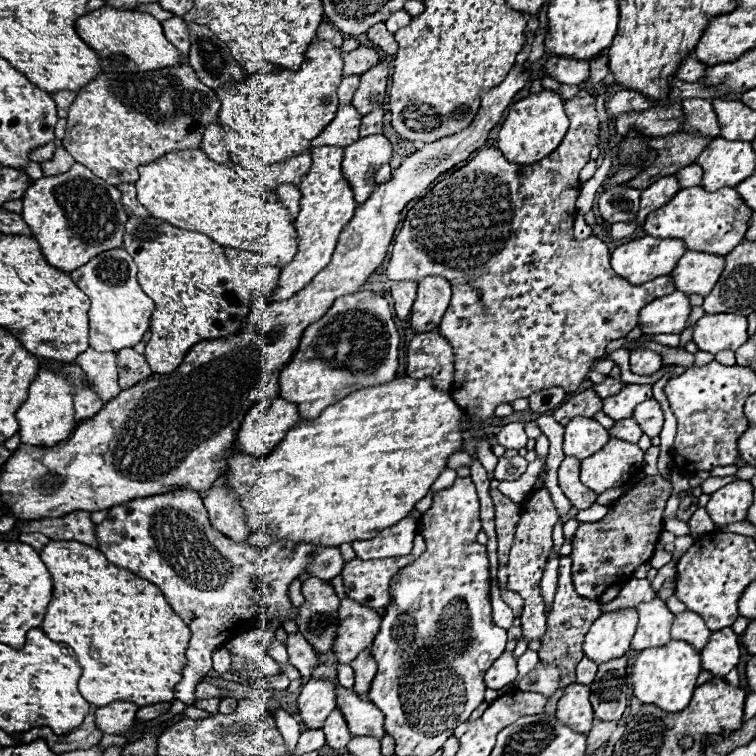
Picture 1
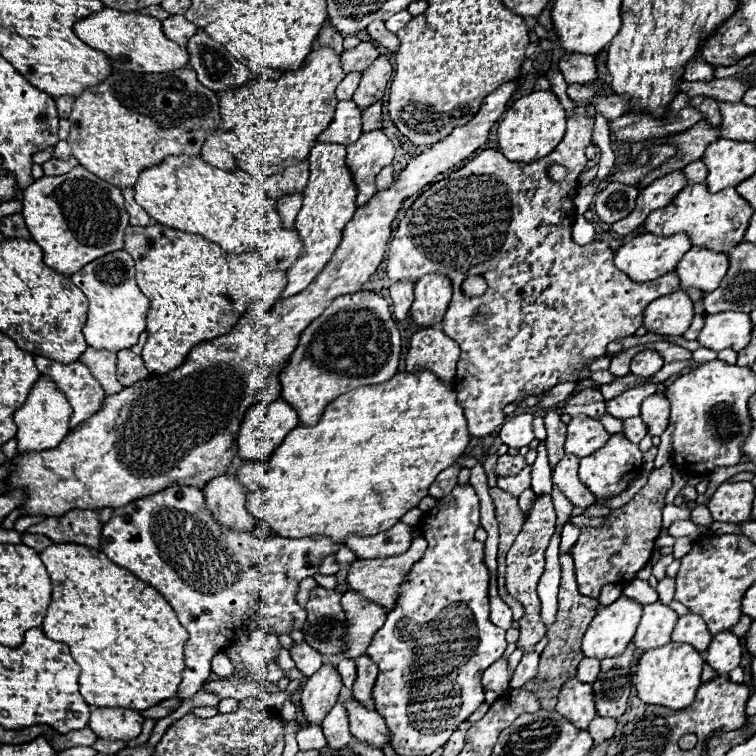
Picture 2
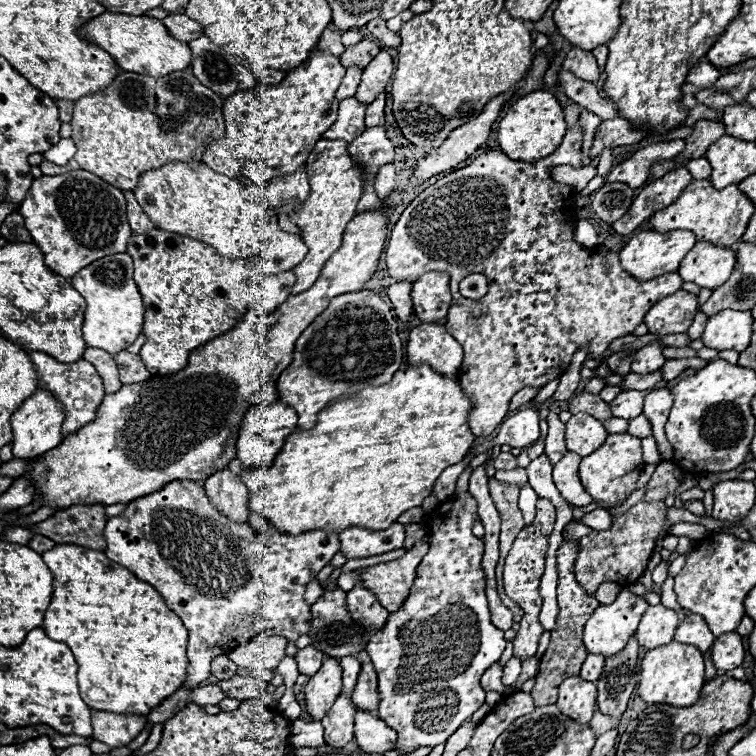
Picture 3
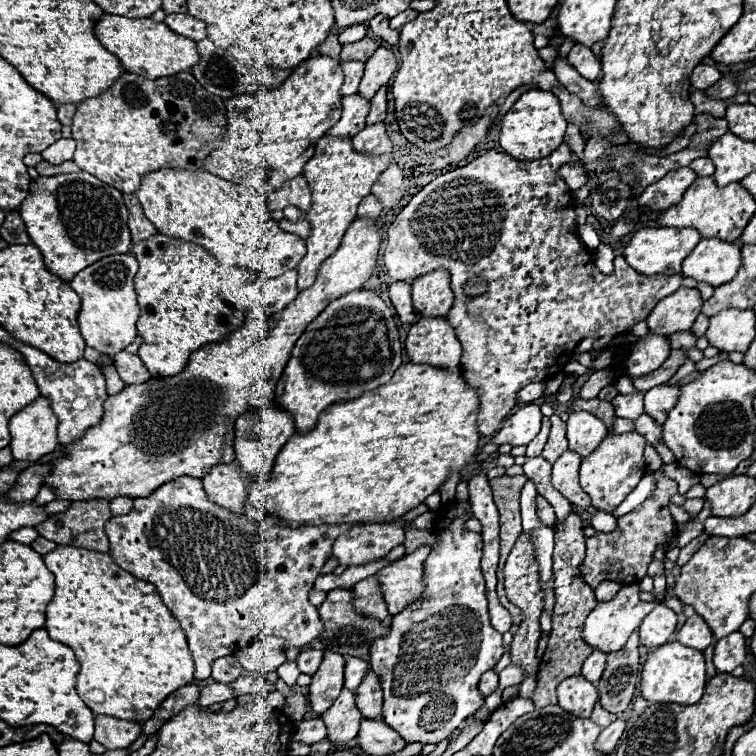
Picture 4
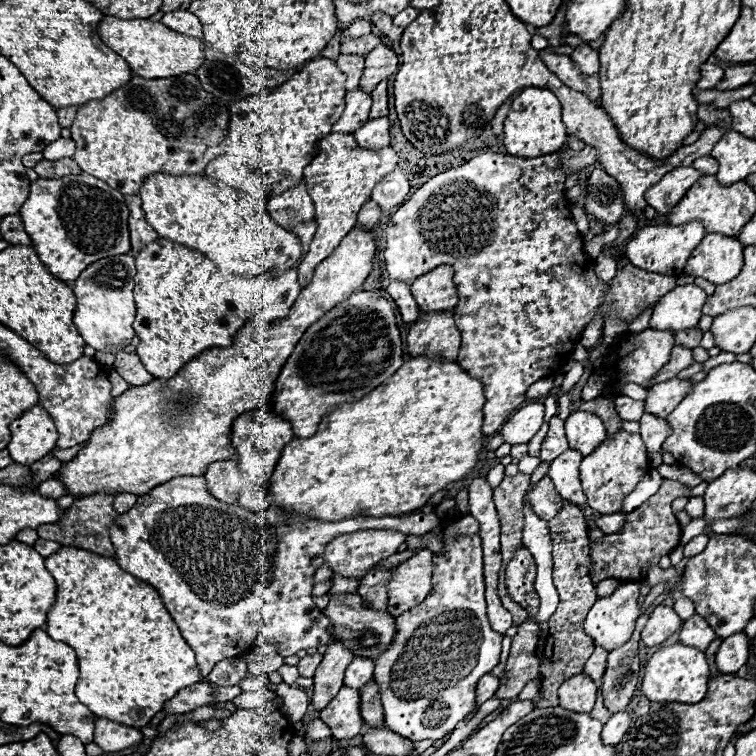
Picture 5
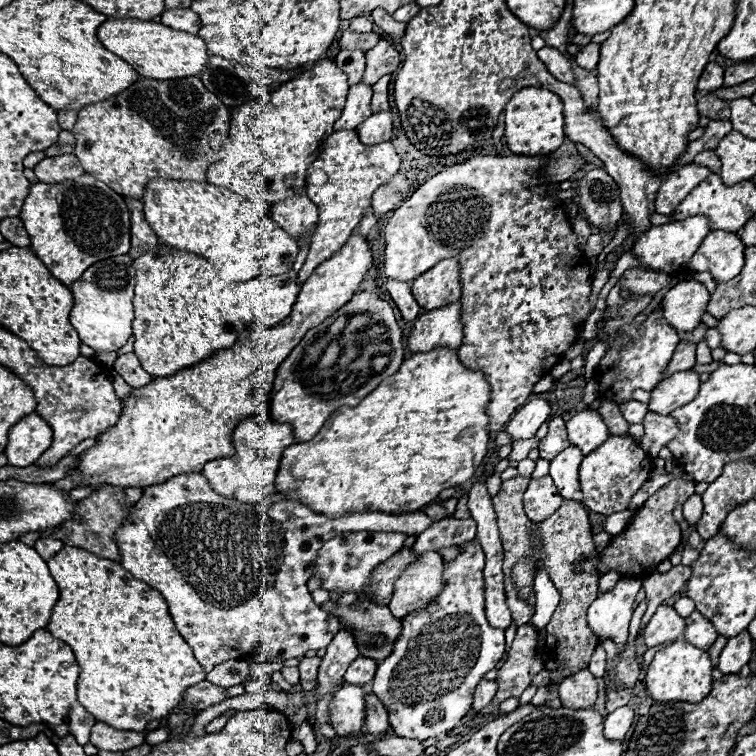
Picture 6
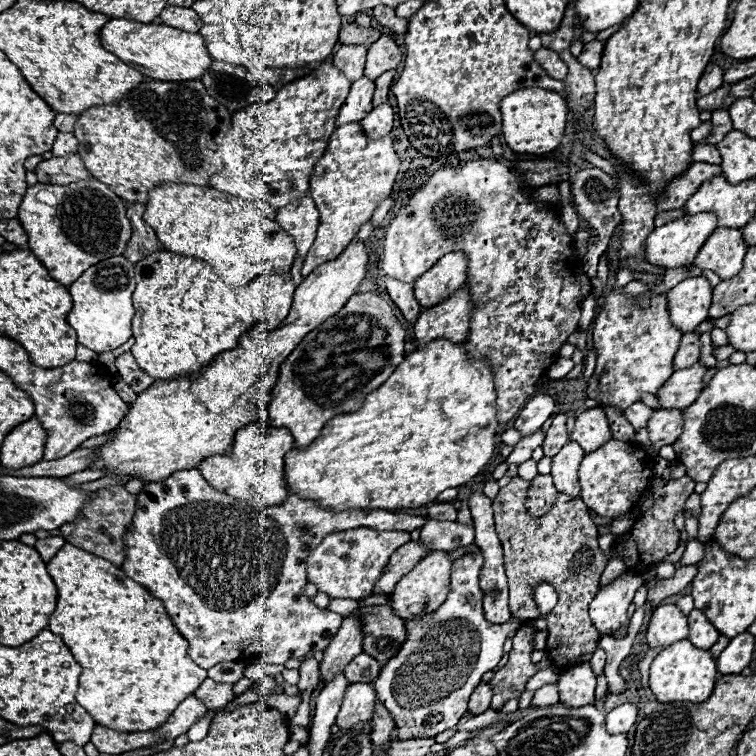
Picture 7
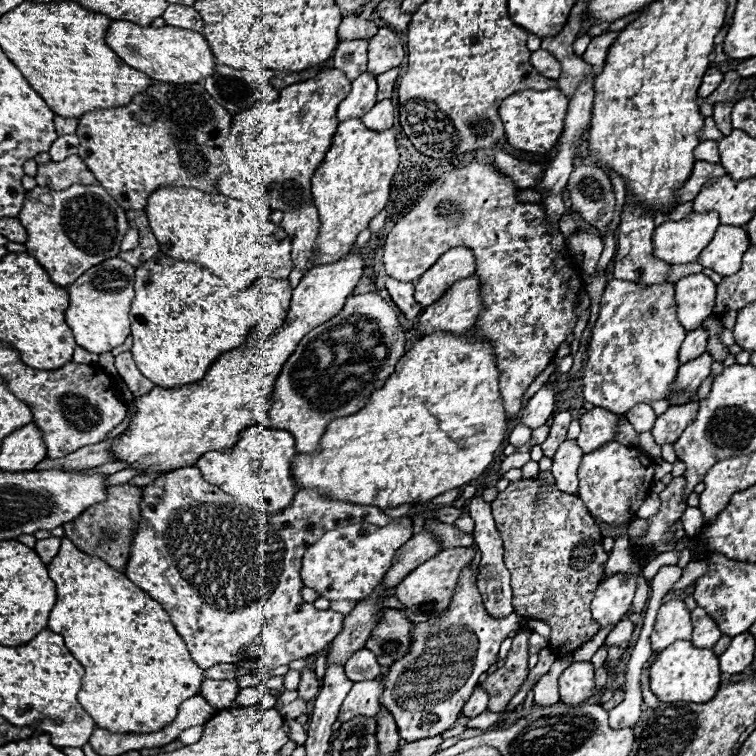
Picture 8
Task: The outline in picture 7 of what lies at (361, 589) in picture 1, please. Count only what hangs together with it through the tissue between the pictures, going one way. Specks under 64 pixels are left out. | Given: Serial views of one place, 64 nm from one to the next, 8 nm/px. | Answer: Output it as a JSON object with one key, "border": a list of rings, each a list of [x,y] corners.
{"border":[[[432,552],[430,556],[426,556],[414,570],[410,570],[394,588],[392,592],[392,608],[398,616],[402,616],[404,620],[412,620],[412,618],[420,618],[422,614],[432,614],[434,610],[438,610],[442,606],[442,602],[448,596],[450,590],[450,574],[452,574],[452,564],[454,560],[450,558],[448,552]]]}

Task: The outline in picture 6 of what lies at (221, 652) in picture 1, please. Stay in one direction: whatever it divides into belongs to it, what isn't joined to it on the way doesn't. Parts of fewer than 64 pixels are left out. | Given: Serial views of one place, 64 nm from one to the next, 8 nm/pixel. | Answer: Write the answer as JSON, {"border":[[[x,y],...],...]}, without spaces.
{"border":[[[226,660],[206,674],[206,680],[224,688],[242,684],[246,678],[248,678],[248,662],[244,660]]]}

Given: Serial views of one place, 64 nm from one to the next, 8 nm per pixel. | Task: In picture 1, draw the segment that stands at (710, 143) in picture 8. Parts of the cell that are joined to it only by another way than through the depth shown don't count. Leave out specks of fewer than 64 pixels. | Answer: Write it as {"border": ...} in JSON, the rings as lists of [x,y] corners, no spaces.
{"border":[[[690,164],[690,166],[682,168],[676,174],[676,178],[680,180],[682,188],[690,188],[690,186],[698,186],[702,182],[702,174],[704,174],[704,170],[702,170],[700,164]]]}

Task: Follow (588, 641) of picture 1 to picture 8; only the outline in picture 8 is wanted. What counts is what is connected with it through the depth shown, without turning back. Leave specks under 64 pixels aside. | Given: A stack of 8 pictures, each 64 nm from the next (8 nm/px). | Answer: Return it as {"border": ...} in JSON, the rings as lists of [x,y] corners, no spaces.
{"border":[[[614,574],[604,578],[592,598],[592,618],[604,628],[618,624],[630,610],[636,590],[636,580],[626,574]]]}

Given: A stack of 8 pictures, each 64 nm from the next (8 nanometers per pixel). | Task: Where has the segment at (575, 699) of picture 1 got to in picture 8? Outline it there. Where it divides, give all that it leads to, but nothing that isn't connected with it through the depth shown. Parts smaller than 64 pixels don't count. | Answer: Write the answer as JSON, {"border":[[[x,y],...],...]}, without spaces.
{"border":[[[574,662],[560,676],[560,698],[566,704],[582,704],[594,690],[594,666],[590,662]]]}

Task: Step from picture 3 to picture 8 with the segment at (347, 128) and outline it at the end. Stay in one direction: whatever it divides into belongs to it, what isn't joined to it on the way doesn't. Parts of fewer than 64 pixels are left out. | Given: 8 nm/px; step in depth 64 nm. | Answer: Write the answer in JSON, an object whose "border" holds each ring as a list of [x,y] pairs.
{"border":[[[364,72],[352,80],[350,94],[338,106],[338,120],[364,116],[376,104],[376,78],[370,72]]]}

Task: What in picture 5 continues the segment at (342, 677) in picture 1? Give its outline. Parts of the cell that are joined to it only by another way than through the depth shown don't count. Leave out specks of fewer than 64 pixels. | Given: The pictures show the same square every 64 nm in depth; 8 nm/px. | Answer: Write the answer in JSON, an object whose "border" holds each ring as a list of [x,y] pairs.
{"border":[[[356,656],[352,660],[352,664],[346,668],[346,678],[344,678],[344,686],[350,688],[362,688],[364,684],[368,684],[374,676],[374,662],[370,658],[360,658]]]}

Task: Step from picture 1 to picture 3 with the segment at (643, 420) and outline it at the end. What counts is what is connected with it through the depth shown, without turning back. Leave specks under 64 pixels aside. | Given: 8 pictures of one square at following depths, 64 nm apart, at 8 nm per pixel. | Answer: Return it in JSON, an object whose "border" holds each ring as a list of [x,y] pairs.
{"border":[[[668,388],[652,390],[644,398],[644,414],[654,428],[654,440],[658,442],[658,450],[664,460],[672,460],[672,448],[664,436],[664,424],[668,420],[670,408],[672,408],[672,392]]]}

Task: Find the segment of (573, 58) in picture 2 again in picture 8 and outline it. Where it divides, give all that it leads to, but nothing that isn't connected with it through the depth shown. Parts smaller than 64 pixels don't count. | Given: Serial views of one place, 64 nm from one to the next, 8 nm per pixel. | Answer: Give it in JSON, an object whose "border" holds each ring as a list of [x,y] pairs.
{"border":[[[618,30],[616,32],[606,32],[606,34],[600,34],[596,38],[592,38],[592,42],[588,44],[586,52],[582,54],[582,58],[592,64],[592,66],[602,66],[606,62],[606,54],[612,46],[612,42],[618,38]]]}

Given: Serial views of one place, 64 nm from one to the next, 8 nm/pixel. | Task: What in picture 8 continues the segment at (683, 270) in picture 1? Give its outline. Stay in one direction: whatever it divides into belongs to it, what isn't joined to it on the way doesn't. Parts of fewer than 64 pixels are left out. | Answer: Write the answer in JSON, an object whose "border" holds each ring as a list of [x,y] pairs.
{"border":[[[720,224],[714,240],[704,248],[698,264],[704,268],[712,268],[722,276],[730,276],[740,270],[740,262],[744,252],[750,248],[748,232],[738,226]]]}

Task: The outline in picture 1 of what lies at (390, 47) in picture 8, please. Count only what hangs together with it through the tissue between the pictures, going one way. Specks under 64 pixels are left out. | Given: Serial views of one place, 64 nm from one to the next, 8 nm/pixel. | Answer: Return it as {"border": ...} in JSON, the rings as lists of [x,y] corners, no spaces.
{"border":[[[378,62],[374,68],[364,72],[360,76],[360,86],[354,92],[352,106],[364,116],[370,112],[370,108],[382,106],[384,94],[386,94],[386,84],[388,84],[388,72],[390,68],[386,62]]]}

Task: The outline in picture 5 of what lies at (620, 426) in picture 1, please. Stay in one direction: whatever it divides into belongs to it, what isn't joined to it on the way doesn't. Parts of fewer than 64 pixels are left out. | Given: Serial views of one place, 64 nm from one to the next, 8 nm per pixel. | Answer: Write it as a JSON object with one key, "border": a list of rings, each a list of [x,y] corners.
{"border":[[[644,414],[640,420],[640,436],[646,444],[648,452],[660,452],[664,440],[670,436],[670,424],[664,418],[658,418],[654,414]]]}

